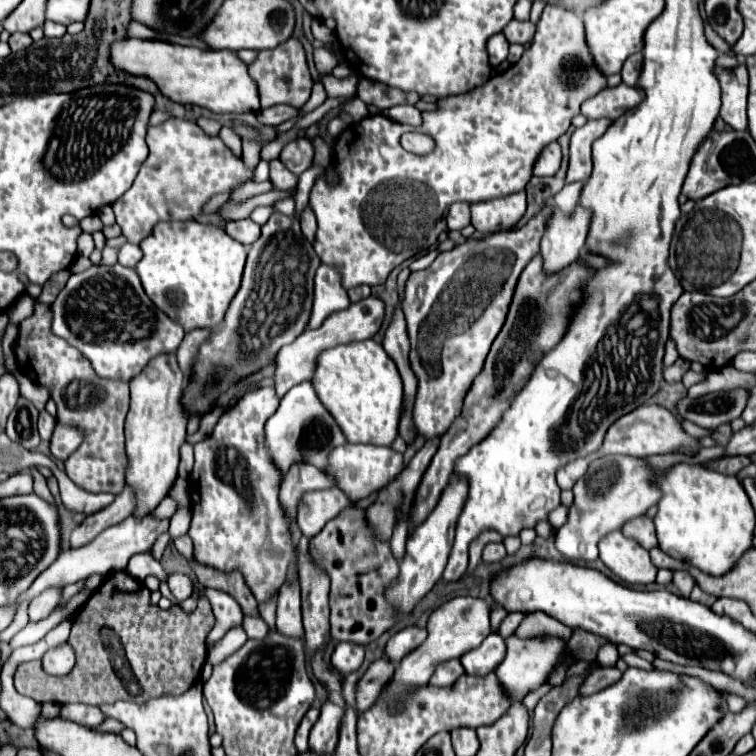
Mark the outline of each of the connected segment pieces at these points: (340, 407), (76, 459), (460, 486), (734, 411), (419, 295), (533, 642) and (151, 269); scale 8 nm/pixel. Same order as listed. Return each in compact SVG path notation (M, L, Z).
M360 341L324 351L318 359L312 383L316 397L334 415L348 443L372 443L384 447L394 443L402 409L402 379L380 343Z
M40 301L34 303L34 313L20 321L14 355L24 373L40 385L50 387L52 399L58 405L56 421L82 429L84 443L66 461L66 475L88 493L118 495L126 485L128 455L124 449L124 419L128 413L130 393L126 381L102 379L94 373L90 361L52 333L52 309Z
M454 475L450 477L446 489L442 491L442 497L434 511L428 515L428 519L408 537L406 541L406 555L400 563L400 575L398 581L390 589L386 589L386 599L400 609L402 615L410 613L414 605L436 585L436 581L442 577L442 569L446 567L452 541L454 541L454 525L458 521L458 513L462 513L462 505L468 497L468 481L466 477Z
M748 389L718 391L698 399L684 397L676 403L676 415L700 427L714 429L722 423L730 423L732 419L740 417L746 405L746 397L748 397Z
M548 199L524 227L490 235L480 241L466 239L466 243L452 251L442 251L428 269L410 275L402 311L406 315L412 345L410 365L418 377L414 423L418 425L418 433L426 439L446 433L462 411L462 401L474 377L482 371L486 353L506 321L518 277L538 253L554 207L554 201Z
M506 637L506 647L508 653L504 657L504 661L498 665L496 675L502 681L502 685L506 687L506 691L516 699L522 701L522 697L536 689L538 685L542 685L548 677L548 673L554 669L554 663L558 661L560 653L566 647L566 641L562 641L562 637L530 637L530 639L522 639L522 637Z
M160 221L154 231L140 241L144 251L136 271L142 279L146 295L172 321L180 323L188 333L192 329L214 329L224 321L226 309L240 289L246 263L246 247L234 241L224 229L190 221Z

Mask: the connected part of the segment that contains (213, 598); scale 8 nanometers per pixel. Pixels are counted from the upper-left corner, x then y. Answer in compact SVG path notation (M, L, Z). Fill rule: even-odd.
M204 589L202 593L208 597L208 601L212 605L212 611L214 611L214 617L216 617L216 625L210 631L208 641L206 641L208 647L210 647L218 639L222 639L232 627L242 625L244 613L242 613L240 605L228 593L218 593L218 589Z

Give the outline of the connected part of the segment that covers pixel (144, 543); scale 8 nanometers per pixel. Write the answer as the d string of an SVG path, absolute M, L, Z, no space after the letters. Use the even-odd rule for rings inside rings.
M146 513L144 517L128 517L126 521L118 523L118 525L112 525L110 529L102 531L100 535L102 537L96 537L92 543L84 545L84 547L78 547L78 549L64 549L58 559L46 569L42 571L34 585L18 599L18 603L22 599L34 599L38 593L42 593L42 589L50 587L50 585L70 585L70 583L76 583L80 579L86 579L94 573L100 573L100 575L110 575L110 573L116 573L116 571L124 571L126 565L128 565L128 559L136 553L146 553L154 541L166 533L168 529L168 519L156 519L152 513Z

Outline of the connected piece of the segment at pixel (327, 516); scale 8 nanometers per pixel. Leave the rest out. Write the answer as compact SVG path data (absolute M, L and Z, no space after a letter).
M336 487L304 493L300 497L300 501L298 501L296 523L298 523L298 527L300 527L302 533L306 533L308 537L314 537L344 507L367 508L375 502L377 496L378 492L374 492L366 499L362 499L356 503L350 503L348 497L340 489L336 489Z

